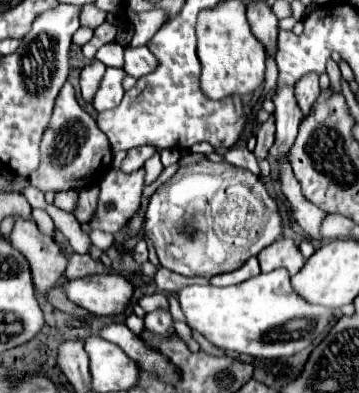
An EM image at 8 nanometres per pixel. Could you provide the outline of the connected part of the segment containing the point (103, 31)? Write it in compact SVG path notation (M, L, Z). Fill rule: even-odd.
M103 22L99 28L95 28L93 38L83 46L83 54L85 54L89 60L93 60L93 58L95 58L95 52L97 52L103 44L115 40L115 36L117 36L117 26L115 26L115 24L109 24L109 22Z

